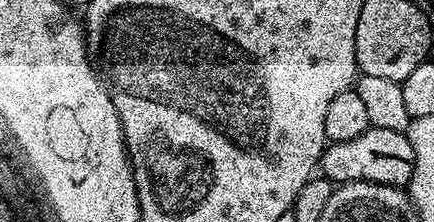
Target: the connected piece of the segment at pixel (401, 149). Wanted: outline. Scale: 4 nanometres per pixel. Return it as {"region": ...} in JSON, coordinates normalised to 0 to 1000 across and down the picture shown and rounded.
{"region":[[[864,568],[820,613],[820,631],[758,644],[742,680],[737,734],[740,779],[772,829],[864,820],[919,847],[942,842],[952,752],[949,649],[938,631],[933,599],[903,577],[866,577]]]}

